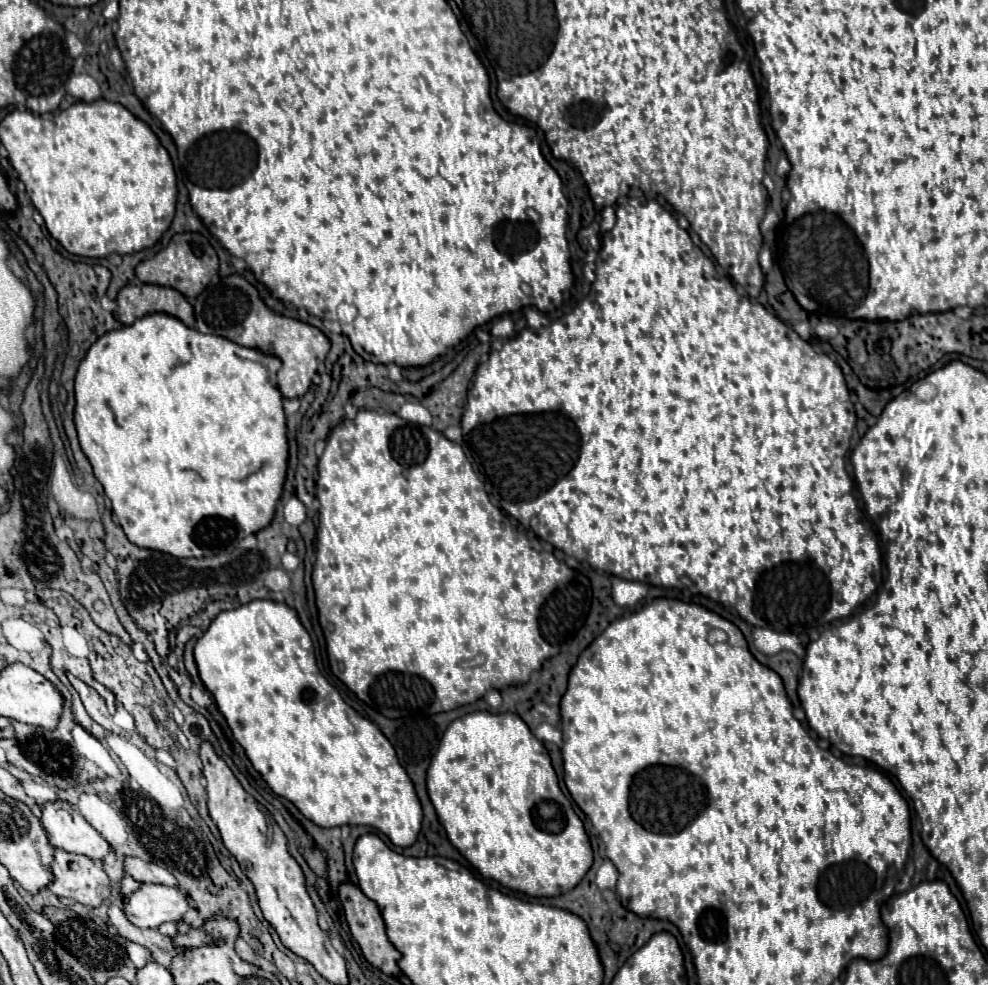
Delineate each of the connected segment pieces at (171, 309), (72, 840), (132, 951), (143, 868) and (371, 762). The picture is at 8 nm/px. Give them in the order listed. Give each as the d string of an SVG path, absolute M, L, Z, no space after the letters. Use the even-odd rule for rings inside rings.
M128 284L118 292L116 304L118 308L114 310L114 318L126 326L154 312L170 314L180 322L184 322L188 328L194 326L192 306L180 292L174 292L174 288L162 288L152 284L142 284L142 286Z
M52 800L40 804L40 824L54 848L82 854L92 860L104 860L110 852L110 844L68 802Z
M133 942L126 944L126 954L134 962L136 968L142 968L142 964L148 964L152 961L150 953L144 947Z
M126 856L124 858L124 870L128 876L132 876L134 880L138 882L154 882L154 884L166 884L166 886L176 886L176 880L174 876L156 866L154 862L144 862L140 858L134 858L134 856Z
M252 600L240 608L228 610L228 612L220 612L212 624L208 626L208 630L202 634L202 638L196 642L194 646L194 660L196 660L196 668L198 668L198 676L204 684L204 688L212 694L220 714L226 718L226 724L230 726L236 742L244 748L248 760L252 762L254 770L260 772L262 780L272 788L272 792L276 792L278 796L290 800L310 822L314 822L316 826L324 826L324 828L332 828L332 826L372 826L378 828L382 834L388 836L388 840L394 846L412 846L416 842L416 836L420 832L420 822L422 822L422 806L418 802L418 796L414 792L414 786L410 784L410 778L406 776L406 770L398 764L396 752L392 748L392 744L386 740L386 736L378 730L376 724L372 724L370 720L358 716L338 694L338 690L328 684L328 680L320 674L318 666L316 666L316 658L314 658L314 646L312 640L308 636L308 632L304 630L304 626L300 624L296 612L292 608L288 608L286 604L278 604L278 602L270 602L270 600Z

